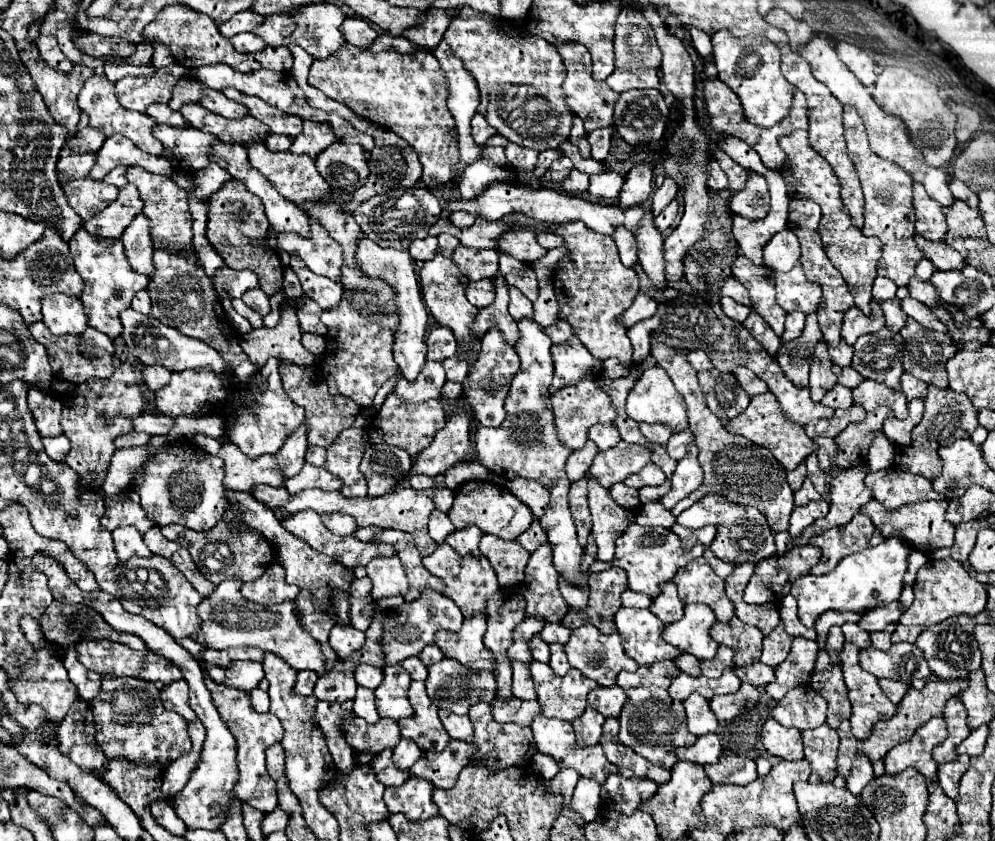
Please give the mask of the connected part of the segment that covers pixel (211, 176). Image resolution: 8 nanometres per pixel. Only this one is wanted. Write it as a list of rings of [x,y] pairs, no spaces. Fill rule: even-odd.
[[[211,163],[207,169],[203,171],[195,171],[193,175],[193,183],[195,183],[195,195],[203,201],[207,201],[215,191],[219,191],[219,187],[231,179],[231,175],[221,169],[217,163]]]

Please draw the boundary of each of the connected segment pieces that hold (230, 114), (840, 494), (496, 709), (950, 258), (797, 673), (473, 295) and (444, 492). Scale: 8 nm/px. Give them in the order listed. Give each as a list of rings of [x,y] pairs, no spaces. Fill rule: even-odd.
[[[205,87],[205,95],[201,95],[201,105],[205,105],[209,111],[223,115],[227,119],[243,119],[247,115],[247,111],[245,111],[247,107],[227,99],[221,91],[215,91],[209,87]]]
[[[861,465],[861,467],[839,471],[831,479],[831,483],[829,483],[829,495],[831,495],[829,513],[827,513],[827,517],[817,519],[817,523],[813,523],[813,527],[805,529],[805,533],[797,539],[797,543],[799,543],[797,547],[807,545],[813,535],[821,535],[831,527],[849,523],[851,517],[855,513],[859,513],[861,505],[865,505],[867,501],[873,499],[873,493],[863,483],[867,473],[869,473],[869,467]]]
[[[497,695],[491,703],[493,707],[493,719],[497,723],[517,723],[521,727],[531,727],[531,721],[535,715],[541,713],[541,705],[537,701],[521,701],[517,697],[511,697],[509,703],[503,703],[503,699]]]
[[[915,235],[915,243],[919,247],[919,251],[923,253],[925,259],[929,259],[939,271],[949,271],[949,269],[961,269],[965,265],[965,261],[961,259],[961,255],[957,255],[957,251],[953,251],[947,243],[939,241],[927,241],[921,235]]]
[[[795,637],[787,659],[775,667],[777,679],[765,687],[767,695],[773,699],[783,699],[787,691],[807,685],[811,681],[815,657],[817,657],[817,643],[803,637]]]
[[[481,279],[481,281],[469,281],[467,285],[467,291],[465,291],[467,299],[471,305],[475,307],[485,307],[493,301],[493,285],[489,283],[489,279]]]
[[[441,487],[441,489],[435,491],[435,495],[431,499],[435,503],[435,509],[447,513],[451,509],[451,505],[453,505],[453,491],[447,489],[447,487]]]

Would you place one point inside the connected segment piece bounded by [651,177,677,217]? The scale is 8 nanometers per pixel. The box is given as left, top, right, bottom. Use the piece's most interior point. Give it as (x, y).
(662, 196)

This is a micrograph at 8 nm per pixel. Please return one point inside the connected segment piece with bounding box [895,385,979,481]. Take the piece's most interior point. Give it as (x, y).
(949, 416)

